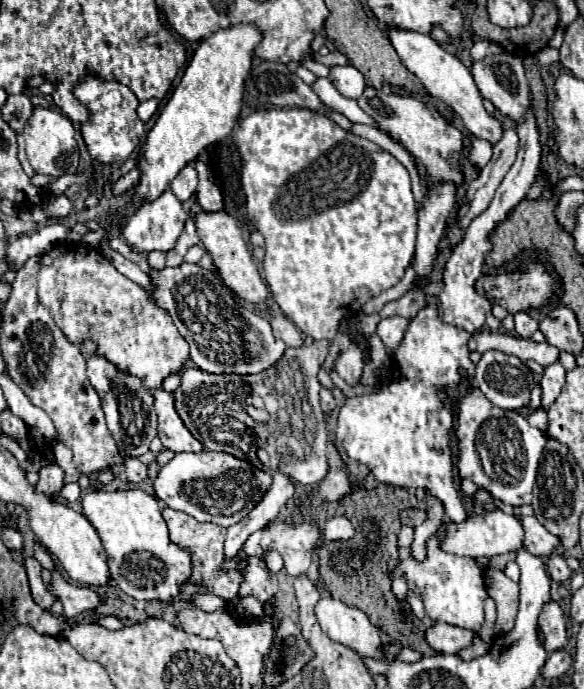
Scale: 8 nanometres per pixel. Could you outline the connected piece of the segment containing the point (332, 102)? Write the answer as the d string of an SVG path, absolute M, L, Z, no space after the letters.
M317 78L313 84L311 84L313 92L321 98L323 104L327 104L329 108L345 114L351 122L363 122L363 124L369 124L369 126L377 126L375 118L371 118L369 114L365 114L355 100L349 100L345 96L341 96L337 92L337 88L329 82L329 78Z

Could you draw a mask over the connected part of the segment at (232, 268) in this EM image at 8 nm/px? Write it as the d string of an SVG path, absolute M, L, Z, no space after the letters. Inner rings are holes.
M199 210L195 214L195 228L197 228L197 236L203 244L203 248L211 254L213 258L213 264L217 266L223 282L243 300L251 302L251 304L261 304L267 300L269 296L269 290L263 282L263 278L259 276L259 270L251 258L251 252L243 240L243 234L241 234L241 228L237 226L237 220L233 216L229 216L225 210L219 210L219 212L203 212Z

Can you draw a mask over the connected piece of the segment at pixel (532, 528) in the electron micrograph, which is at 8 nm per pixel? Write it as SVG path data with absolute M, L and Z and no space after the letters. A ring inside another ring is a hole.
M521 516L519 518L525 528L525 550L537 556L549 556L557 550L561 540L553 536L535 516Z

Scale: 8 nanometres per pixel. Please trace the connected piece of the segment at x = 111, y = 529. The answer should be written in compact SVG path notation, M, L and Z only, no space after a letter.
M141 488L95 490L83 496L83 514L107 548L109 574L117 586L137 600L177 600L179 588L191 578L191 554L171 542L155 496Z

